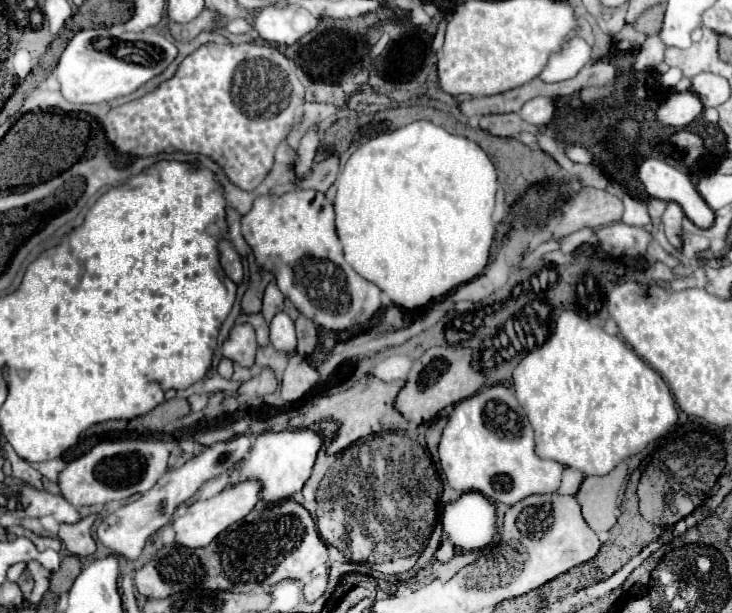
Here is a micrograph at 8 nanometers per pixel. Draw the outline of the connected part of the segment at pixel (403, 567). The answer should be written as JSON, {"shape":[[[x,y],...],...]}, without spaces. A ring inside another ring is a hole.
{"shape":[[[417,554],[413,556],[405,556],[405,558],[395,558],[395,560],[389,560],[389,562],[381,562],[381,564],[369,564],[373,566],[375,570],[383,572],[383,574],[401,574],[401,572],[407,572],[409,568],[415,566],[417,562]]]}

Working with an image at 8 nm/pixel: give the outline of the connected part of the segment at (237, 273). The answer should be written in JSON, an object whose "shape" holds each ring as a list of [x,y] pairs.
{"shape":[[[221,240],[221,242],[219,242],[219,252],[221,252],[221,266],[223,266],[225,274],[227,274],[235,284],[241,284],[241,282],[243,282],[241,256],[235,252],[235,248],[231,246],[229,240]]]}

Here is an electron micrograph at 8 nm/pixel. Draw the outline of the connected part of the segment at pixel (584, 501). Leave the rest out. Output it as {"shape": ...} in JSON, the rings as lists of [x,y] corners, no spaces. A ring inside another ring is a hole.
{"shape":[[[623,460],[605,476],[587,476],[577,492],[579,504],[583,506],[583,518],[597,532],[607,532],[617,522],[619,494],[627,480],[629,468]]]}

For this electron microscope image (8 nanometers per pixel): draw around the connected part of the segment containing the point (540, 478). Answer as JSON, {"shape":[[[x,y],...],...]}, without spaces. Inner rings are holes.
{"shape":[[[495,384],[455,404],[439,440],[439,462],[447,482],[459,492],[479,492],[513,506],[531,494],[557,492],[563,466],[535,454],[533,430],[511,388]]]}

